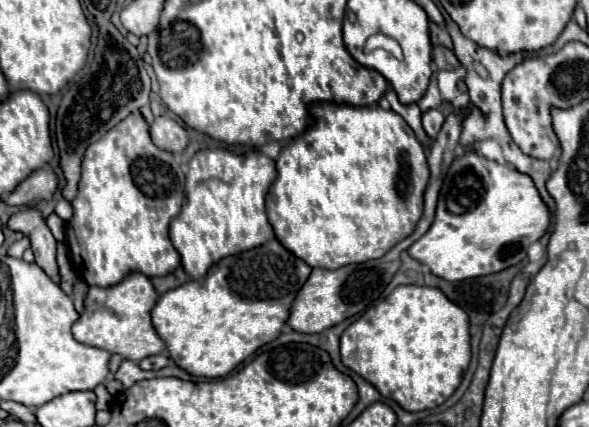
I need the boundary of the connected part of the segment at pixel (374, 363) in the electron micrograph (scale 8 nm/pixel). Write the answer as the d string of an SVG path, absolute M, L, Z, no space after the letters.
M398 285L384 301L372 305L366 313L362 313L352 325L346 327L346 331L342 333L340 337L340 357L342 357L342 363L352 369L354 373L358 373L360 377L364 377L368 383L372 383L378 393L386 399L394 399L402 409L406 411L424 411L424 409L432 409L432 407L438 407L442 405L454 391L456 387L460 385L462 381L462 373L466 371L468 363L470 363L470 333L468 333L468 315L464 309L460 309L458 305L454 305L440 289L434 289L434 287L426 287L426 285Z

